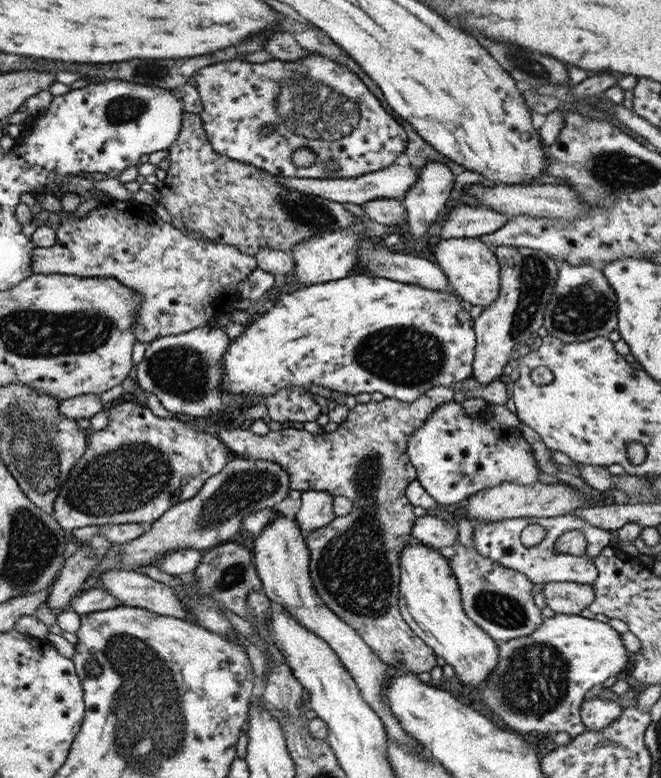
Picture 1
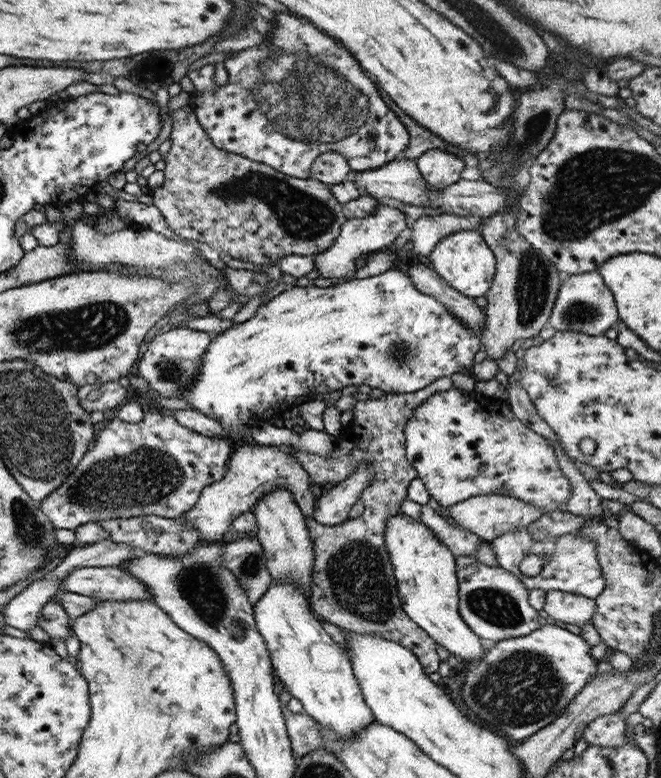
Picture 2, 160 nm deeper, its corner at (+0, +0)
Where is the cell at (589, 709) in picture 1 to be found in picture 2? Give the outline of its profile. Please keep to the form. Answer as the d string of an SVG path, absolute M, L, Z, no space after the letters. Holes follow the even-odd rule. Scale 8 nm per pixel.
M619 711L589 721L582 730L582 739L591 746L619 748L629 737L625 718Z

